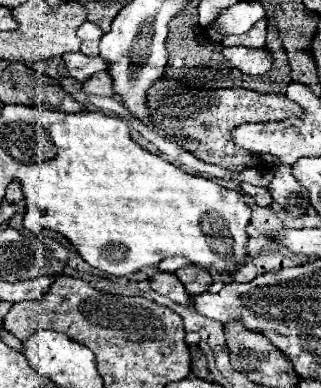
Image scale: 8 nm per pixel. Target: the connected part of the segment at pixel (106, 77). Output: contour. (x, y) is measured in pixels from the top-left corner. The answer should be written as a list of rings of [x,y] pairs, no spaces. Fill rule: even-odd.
[[[98,72],[96,76],[88,78],[88,82],[84,82],[82,90],[86,94],[96,94],[96,96],[114,96],[112,76],[108,72]]]

